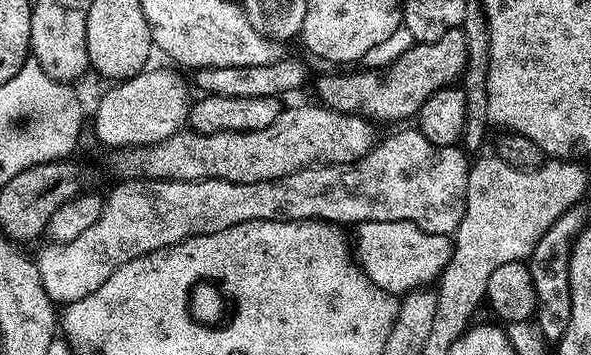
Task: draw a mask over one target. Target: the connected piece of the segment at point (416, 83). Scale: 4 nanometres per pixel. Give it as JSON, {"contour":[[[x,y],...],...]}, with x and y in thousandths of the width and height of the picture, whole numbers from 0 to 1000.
{"contour":[[[783,79],[763,82],[733,115],[699,124],[672,172],[665,172],[641,211],[629,200],[614,200],[616,206],[589,206],[580,217],[575,208],[580,203],[562,200],[569,206],[545,220],[536,234],[535,262],[541,270],[536,276],[540,293],[574,318],[616,321],[624,332],[638,330],[643,341],[684,341],[689,330],[702,332],[711,315],[714,290],[721,290],[721,279],[728,279],[728,268],[734,268],[743,251],[770,242],[783,220],[785,192],[790,183],[788,99]]]}

